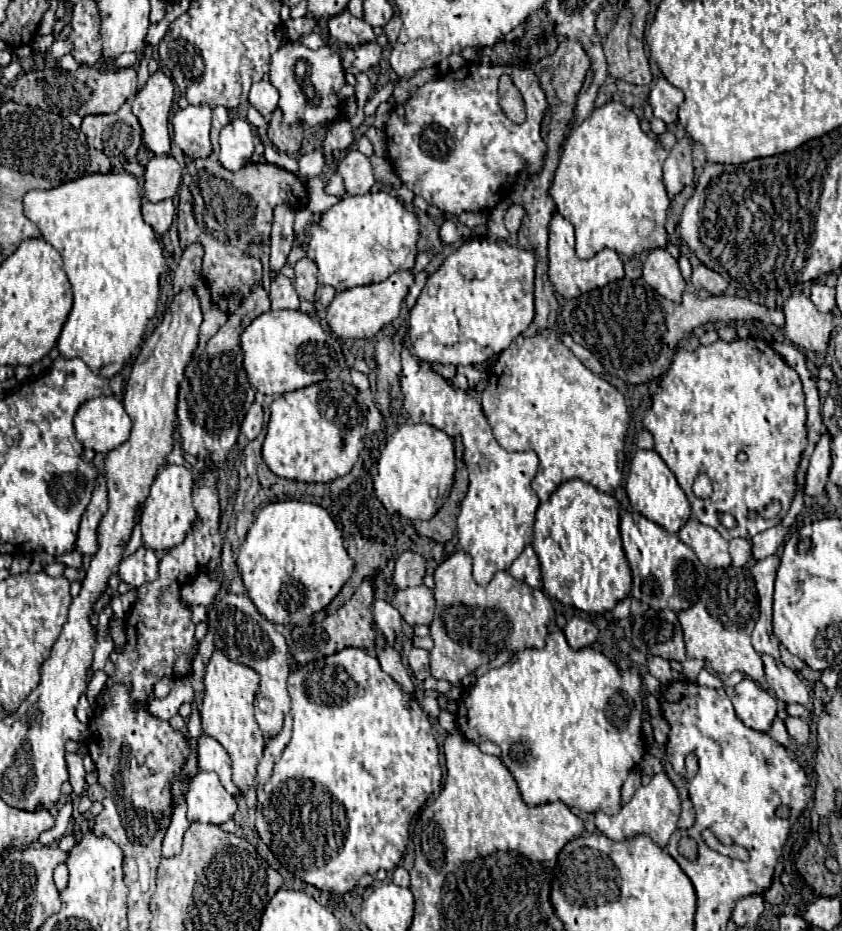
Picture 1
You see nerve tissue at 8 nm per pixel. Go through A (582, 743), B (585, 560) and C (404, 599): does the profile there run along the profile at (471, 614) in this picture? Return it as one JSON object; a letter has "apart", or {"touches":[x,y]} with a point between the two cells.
{"A":{"touches":[534,647]},"B":{"touches":[546,595]},"C":{"touches":[434,606]}}

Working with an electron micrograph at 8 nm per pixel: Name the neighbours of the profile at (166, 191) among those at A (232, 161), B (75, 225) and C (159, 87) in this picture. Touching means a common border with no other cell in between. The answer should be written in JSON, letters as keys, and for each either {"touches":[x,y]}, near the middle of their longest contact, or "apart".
{"A":"apart","B":{"touches":[141,189]},"C":{"touches":[163,155]}}

